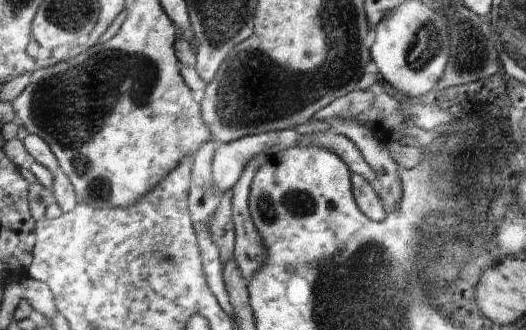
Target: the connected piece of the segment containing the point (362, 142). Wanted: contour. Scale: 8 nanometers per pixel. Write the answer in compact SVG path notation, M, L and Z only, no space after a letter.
M336 120L329 124L331 127L327 132L345 135L357 145L367 164L376 172L374 186L382 204L393 206L395 212L402 198L402 186L398 177L399 166L391 158L386 145L375 139L370 130L357 121Z

